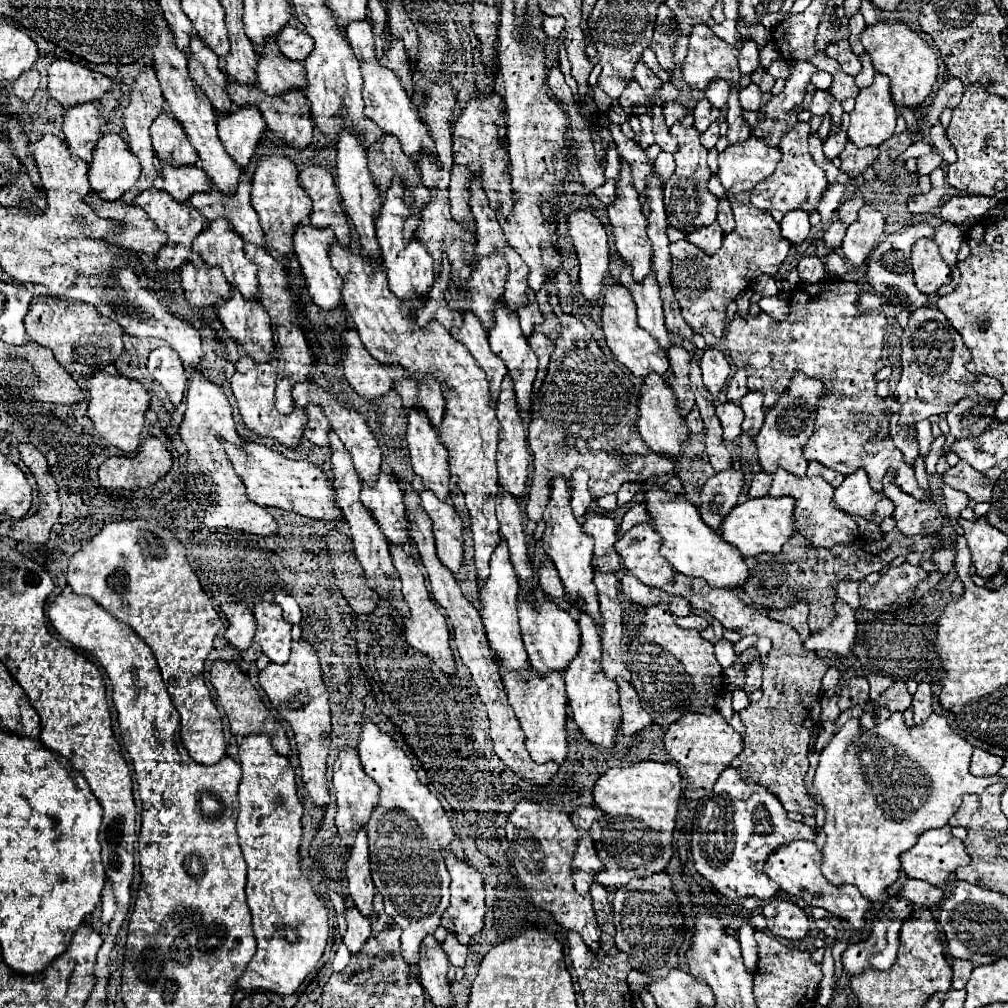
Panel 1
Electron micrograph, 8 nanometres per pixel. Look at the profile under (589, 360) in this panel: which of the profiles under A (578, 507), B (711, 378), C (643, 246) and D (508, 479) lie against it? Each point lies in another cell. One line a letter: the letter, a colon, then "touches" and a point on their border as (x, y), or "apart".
A: touches (587, 481)
B: apart
C: apart
D: touches (528, 443)

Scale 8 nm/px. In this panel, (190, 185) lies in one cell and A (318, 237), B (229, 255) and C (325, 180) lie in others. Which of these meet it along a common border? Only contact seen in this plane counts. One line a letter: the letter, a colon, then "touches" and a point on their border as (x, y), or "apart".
A: apart
B: apart
C: apart

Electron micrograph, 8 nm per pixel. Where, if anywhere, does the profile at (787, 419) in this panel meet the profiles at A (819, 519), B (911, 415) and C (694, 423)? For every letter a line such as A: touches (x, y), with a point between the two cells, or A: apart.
A: touches (789, 472)
B: apart
C: apart

